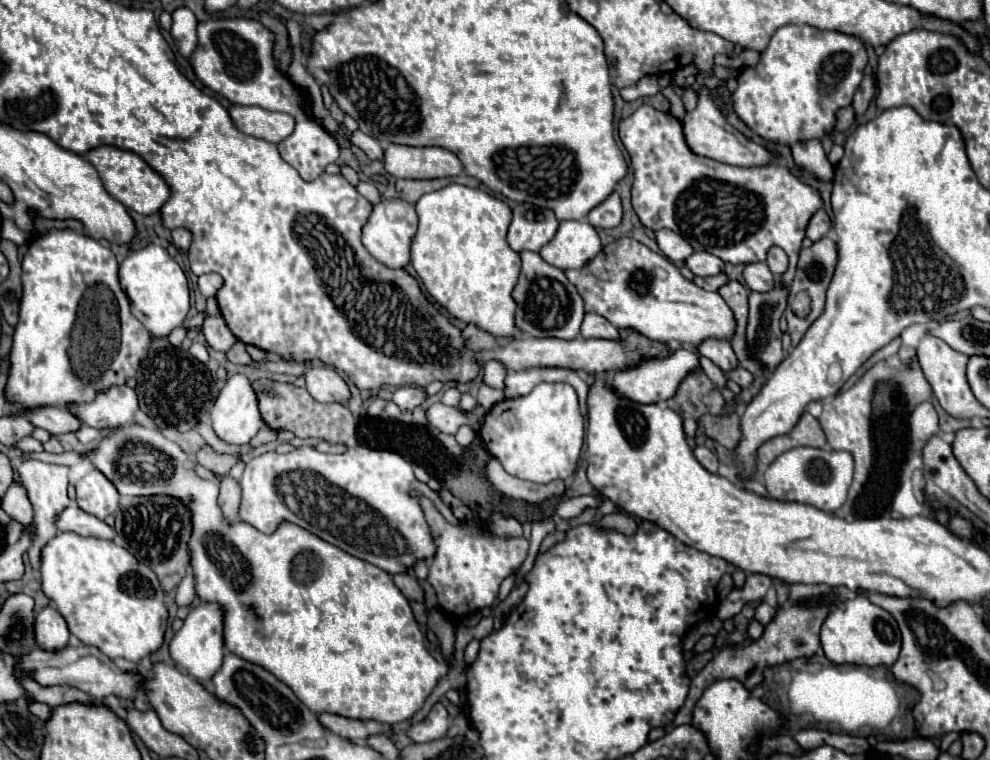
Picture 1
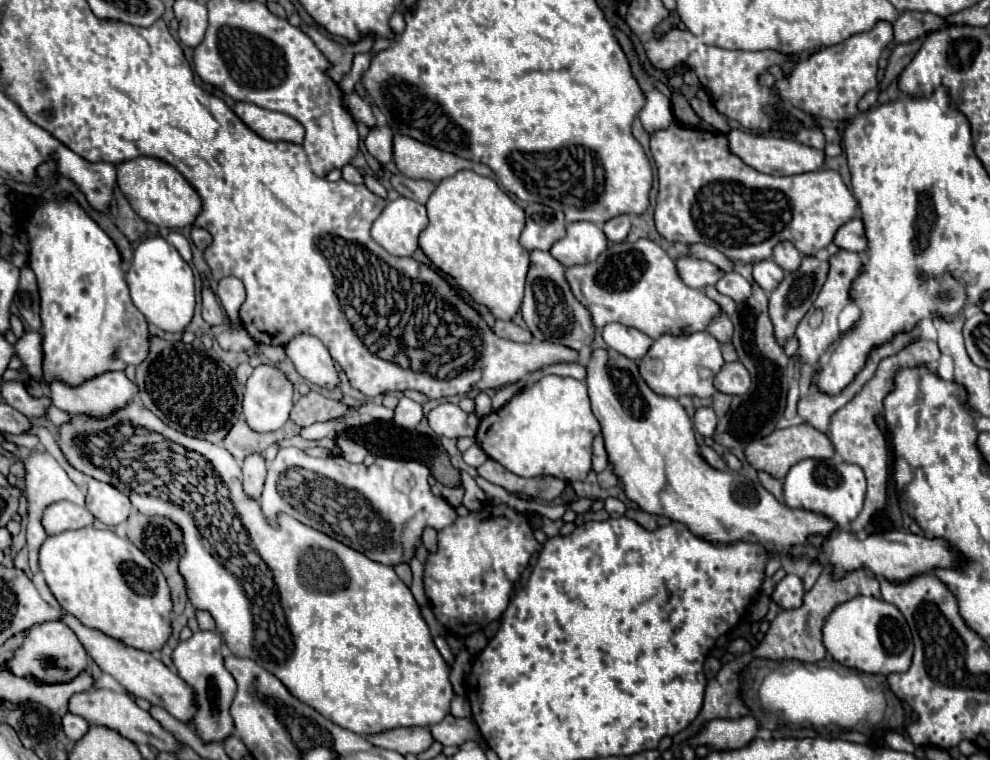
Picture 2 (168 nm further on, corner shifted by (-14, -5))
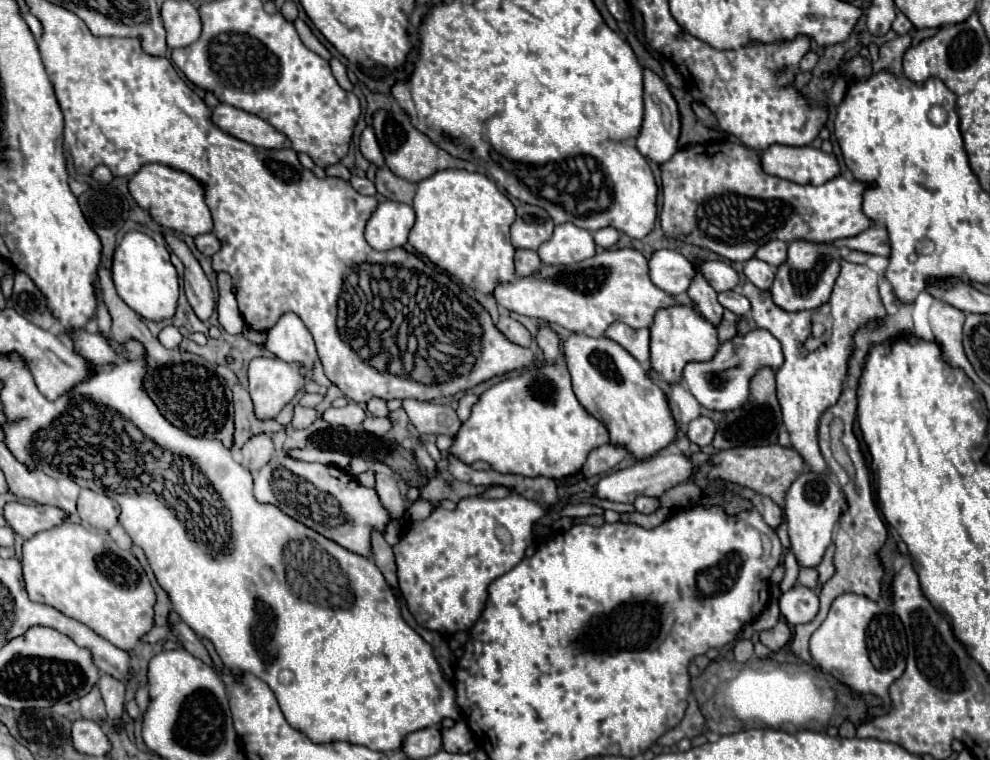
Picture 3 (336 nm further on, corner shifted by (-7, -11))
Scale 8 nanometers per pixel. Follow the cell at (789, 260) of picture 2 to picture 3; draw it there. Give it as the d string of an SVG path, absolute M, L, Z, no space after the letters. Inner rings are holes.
M770 241L768 245L764 245L764 247L760 247L756 251L756 257L766 261L772 267L780 267L786 261L786 257L788 257L788 243L784 243L784 241Z

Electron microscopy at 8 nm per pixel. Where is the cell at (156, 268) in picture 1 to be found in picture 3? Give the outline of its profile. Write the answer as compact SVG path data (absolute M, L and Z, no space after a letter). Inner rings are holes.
M140 231L126 233L114 253L112 279L118 295L142 319L160 323L174 317L178 309L180 287L178 287L178 273L176 273L176 267L170 263L170 253L166 245L158 245L152 237Z

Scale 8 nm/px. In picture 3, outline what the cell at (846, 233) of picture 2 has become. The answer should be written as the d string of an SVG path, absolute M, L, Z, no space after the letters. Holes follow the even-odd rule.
M870 225L866 231L848 239L838 239L834 245L838 249L846 247L846 249L856 249L870 255L888 255L888 237L882 225Z

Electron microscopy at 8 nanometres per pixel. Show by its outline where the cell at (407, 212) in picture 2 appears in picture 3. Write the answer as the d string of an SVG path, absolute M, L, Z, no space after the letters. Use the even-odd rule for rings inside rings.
M384 201L372 213L366 225L366 241L376 251L404 247L414 227L414 209L398 201Z

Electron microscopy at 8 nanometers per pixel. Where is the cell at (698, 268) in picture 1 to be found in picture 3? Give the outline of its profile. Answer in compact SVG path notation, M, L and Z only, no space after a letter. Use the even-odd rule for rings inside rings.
M660 249L652 255L648 265L652 283L672 297L684 295L696 277L696 267L678 251Z

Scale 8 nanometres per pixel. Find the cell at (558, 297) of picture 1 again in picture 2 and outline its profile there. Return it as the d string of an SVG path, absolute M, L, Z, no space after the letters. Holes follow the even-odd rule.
M531 251L531 265L527 273L525 297L523 297L523 319L539 341L551 341L565 345L575 351L583 351L591 345L595 327L591 323L589 311L573 297L565 277L563 265L551 257L547 251Z

